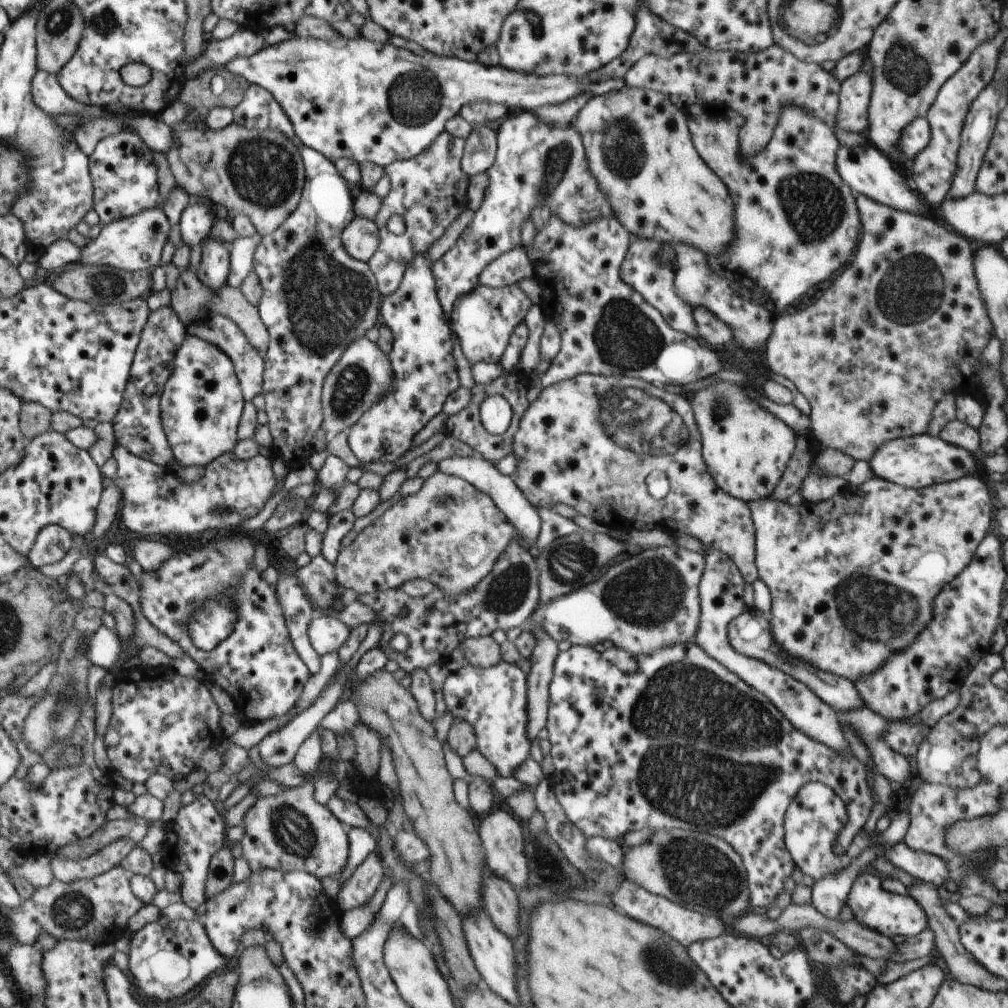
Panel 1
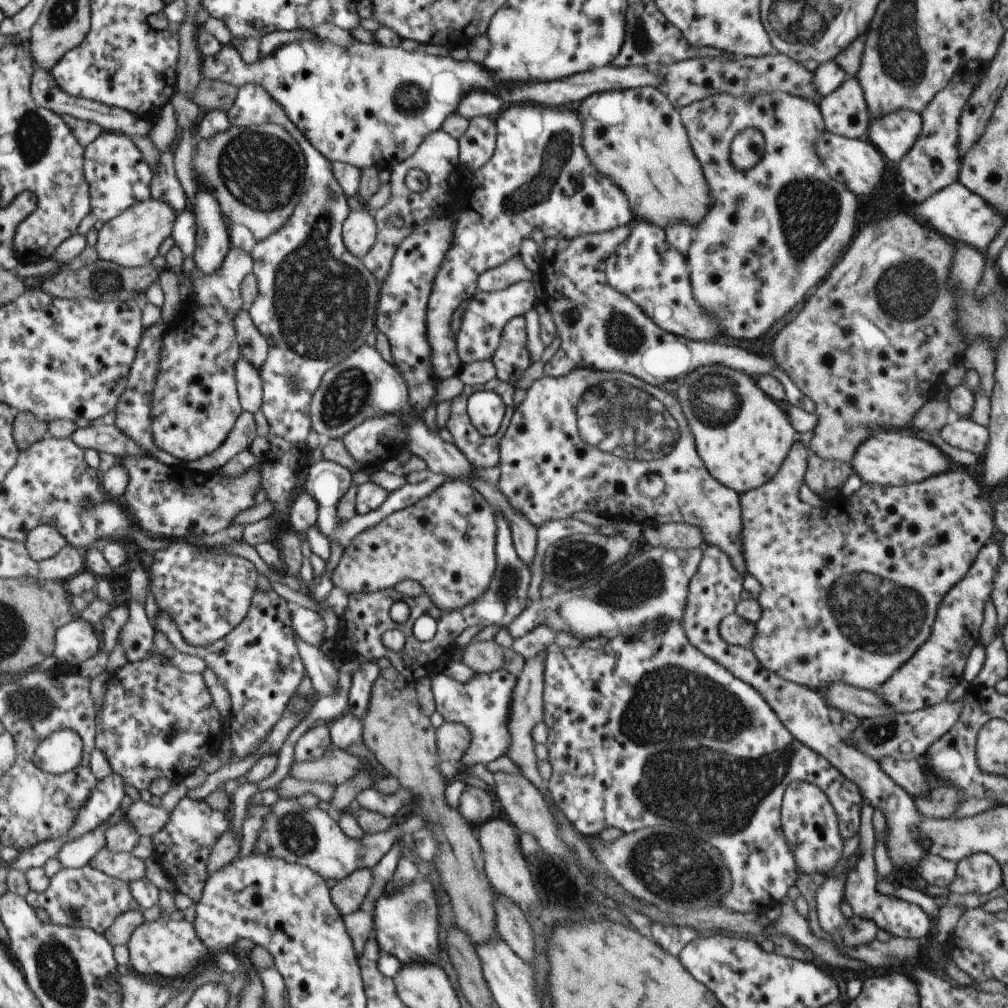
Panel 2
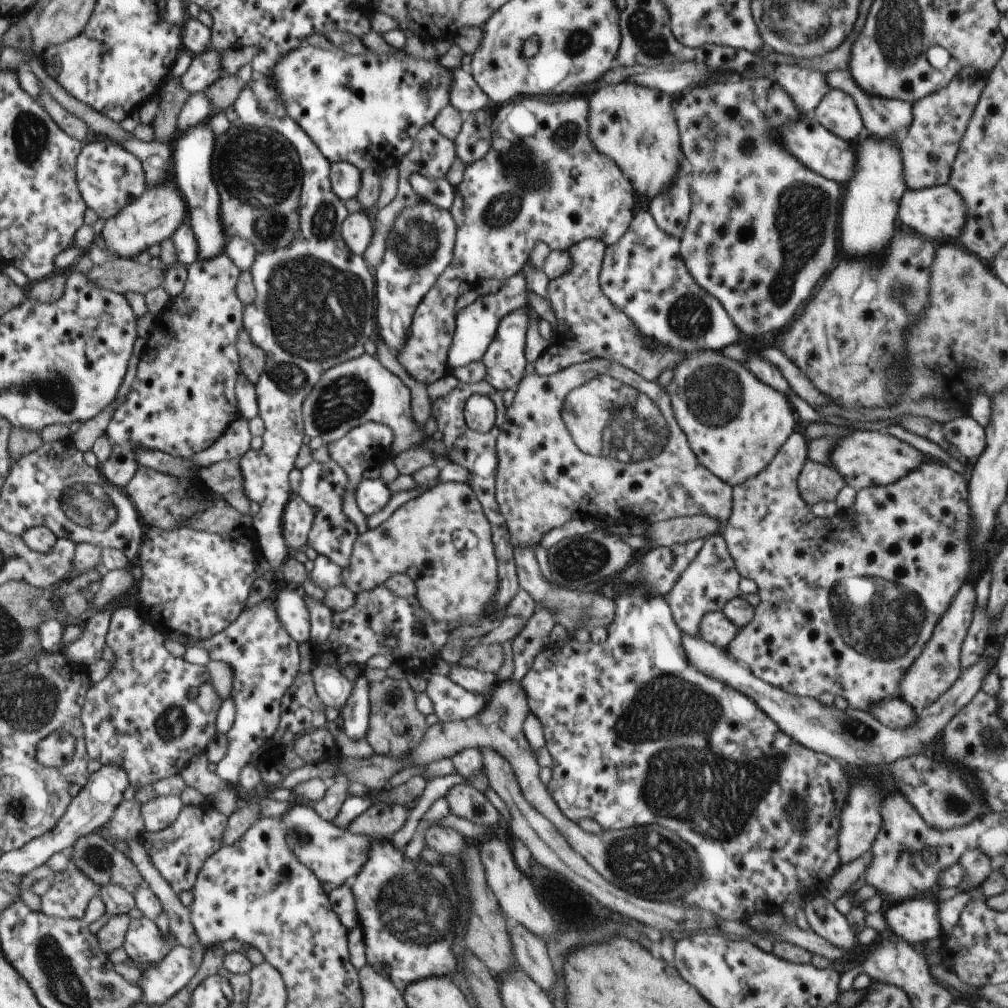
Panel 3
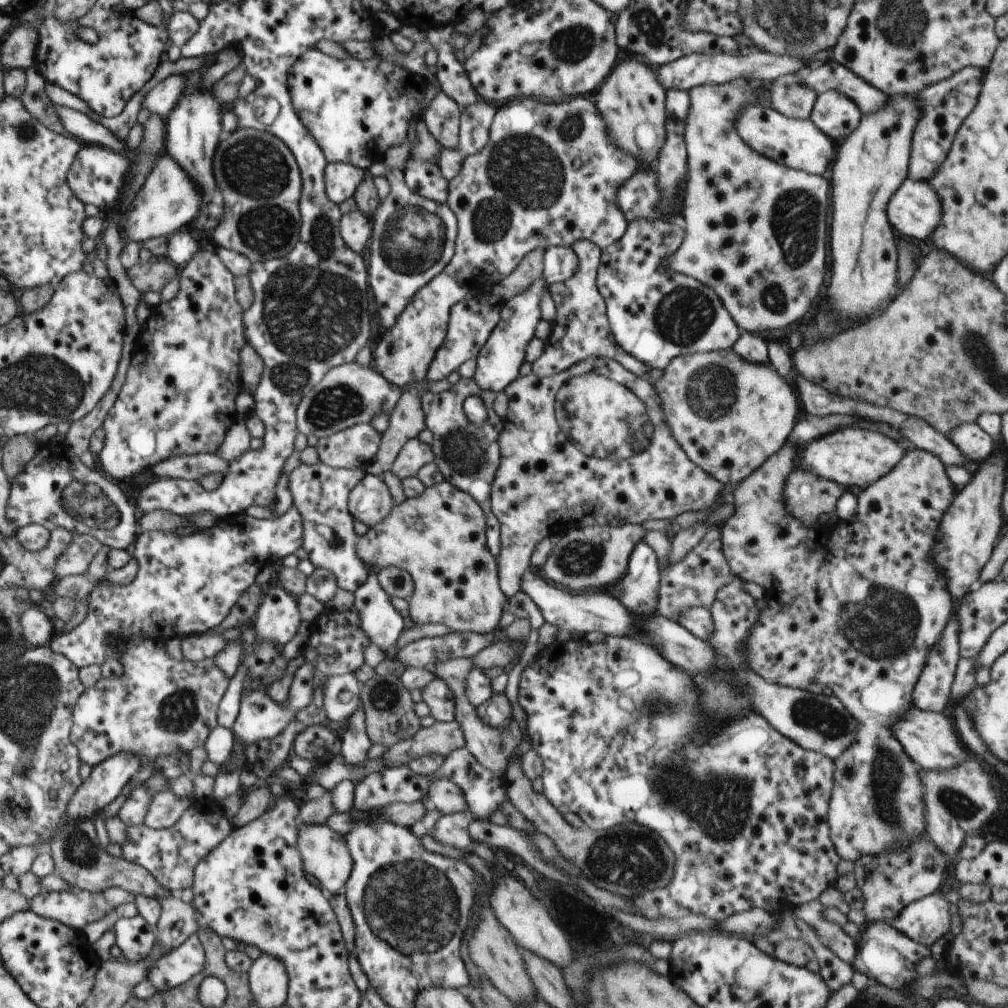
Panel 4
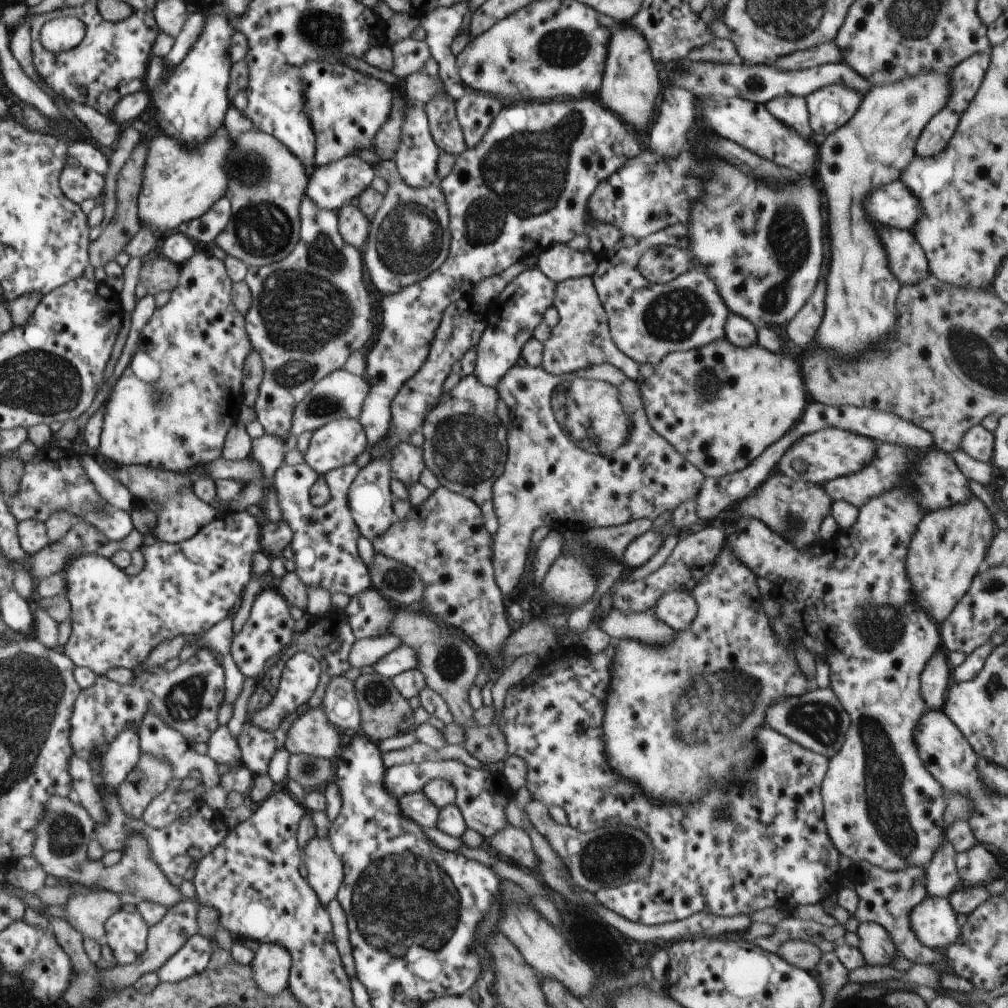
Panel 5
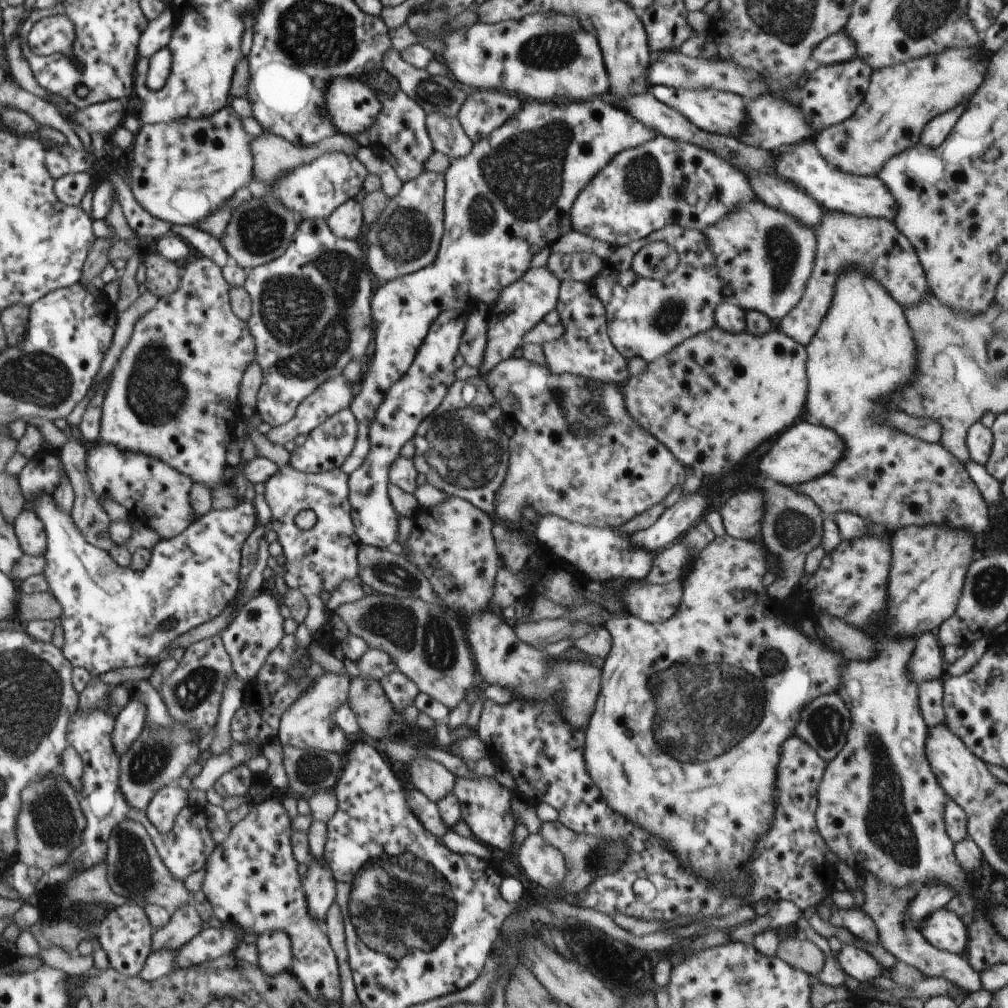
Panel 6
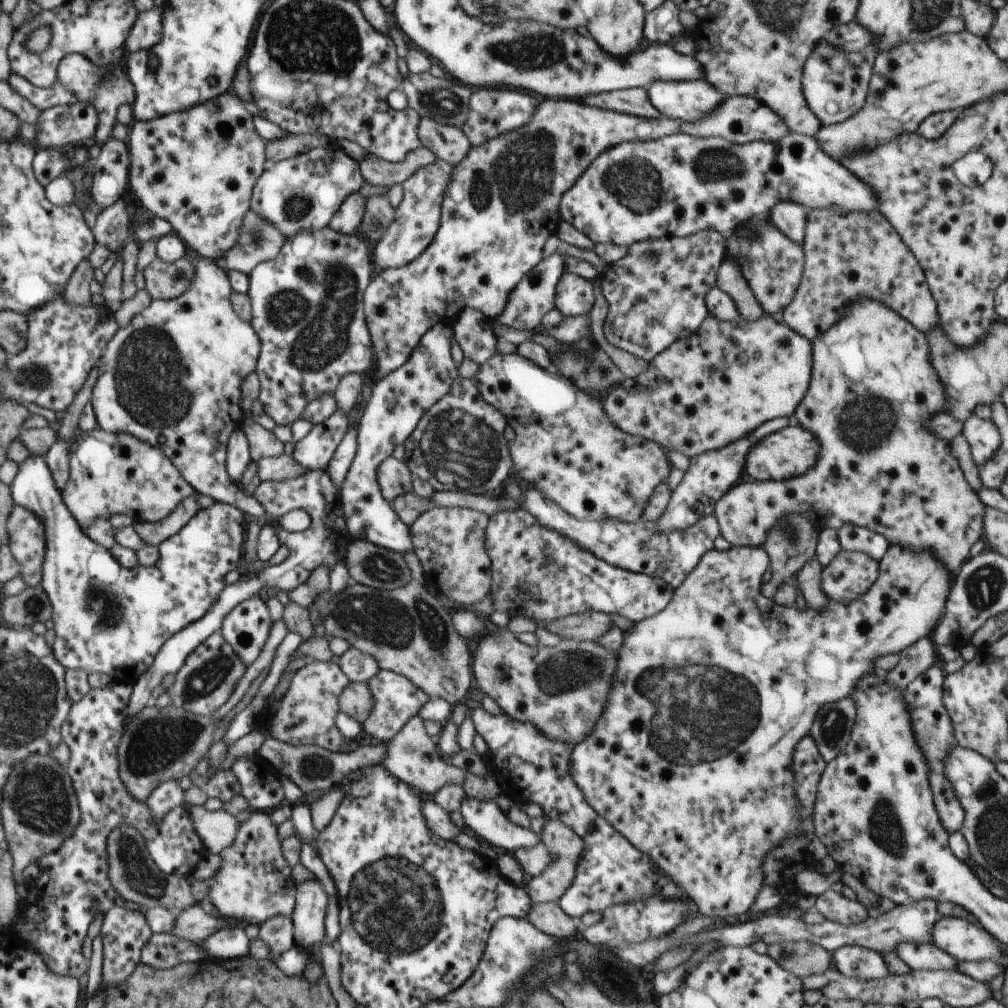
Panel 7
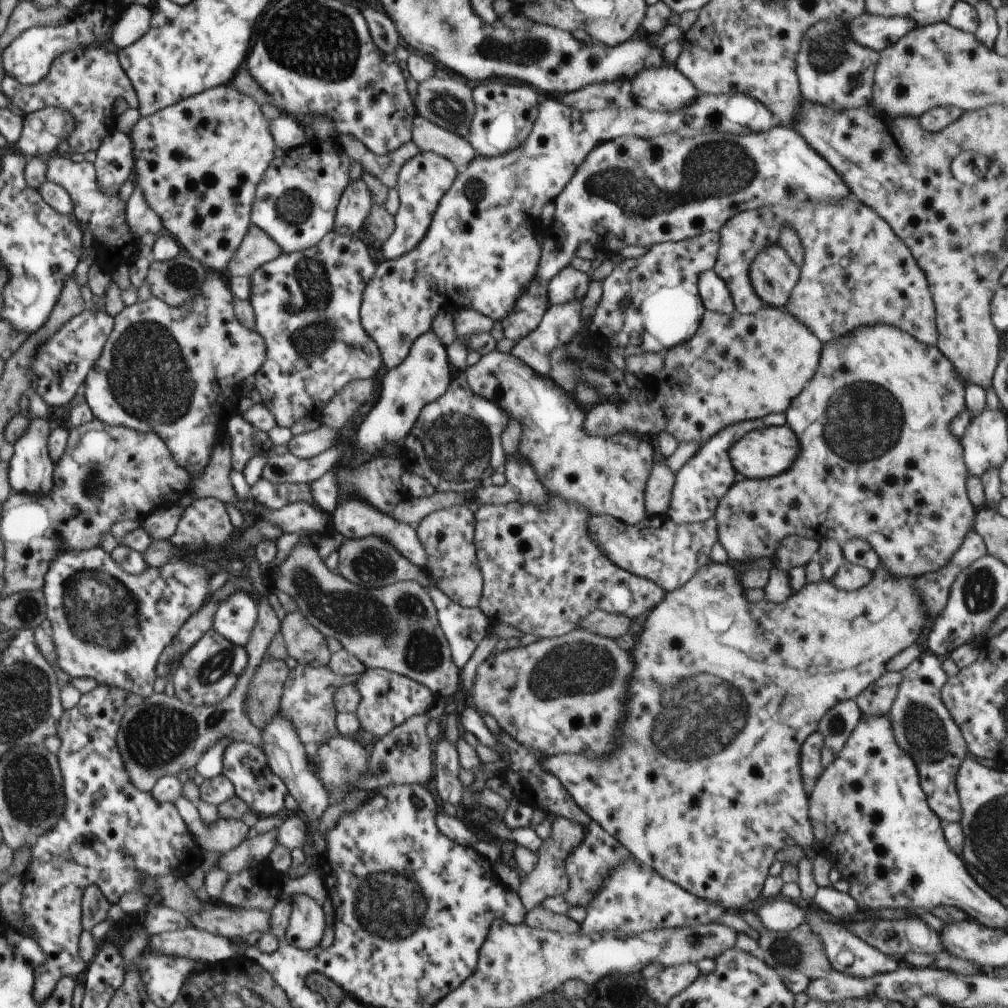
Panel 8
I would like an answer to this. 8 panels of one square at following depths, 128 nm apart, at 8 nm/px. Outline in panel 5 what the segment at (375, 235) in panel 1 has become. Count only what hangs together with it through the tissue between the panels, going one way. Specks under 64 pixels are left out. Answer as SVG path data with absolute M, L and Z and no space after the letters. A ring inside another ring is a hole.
M348 204L337 211L338 230L346 244L362 250L369 235L370 220L359 207Z

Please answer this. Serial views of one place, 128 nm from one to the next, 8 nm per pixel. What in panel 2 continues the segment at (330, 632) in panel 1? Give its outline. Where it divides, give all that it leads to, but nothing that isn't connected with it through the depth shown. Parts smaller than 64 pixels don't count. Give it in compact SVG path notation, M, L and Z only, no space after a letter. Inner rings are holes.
M291 605L292 628L300 640L312 646L321 647L324 640L324 620L322 616L305 607Z

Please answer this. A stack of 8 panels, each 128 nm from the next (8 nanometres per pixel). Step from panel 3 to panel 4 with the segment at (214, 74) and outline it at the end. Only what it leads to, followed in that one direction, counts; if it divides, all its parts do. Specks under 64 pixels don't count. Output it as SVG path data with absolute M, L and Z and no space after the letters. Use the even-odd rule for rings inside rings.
M184 73L168 76L164 82L160 82L146 94L141 108L148 110L151 115L166 117L184 94L184 88L186 88Z

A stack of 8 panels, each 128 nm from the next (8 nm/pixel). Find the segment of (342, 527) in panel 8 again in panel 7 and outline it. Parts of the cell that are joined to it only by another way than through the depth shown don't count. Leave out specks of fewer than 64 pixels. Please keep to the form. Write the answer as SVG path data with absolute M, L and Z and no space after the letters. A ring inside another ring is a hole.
M450 318L430 328L420 338L408 362L380 378L373 386L370 400L358 424L358 452L340 489L350 539L363 538L401 555L414 551L410 525L397 515L395 507L382 496L378 486L378 466L390 458L394 448L404 443L414 432L420 417L450 392L452 383L459 376L458 365L453 361L450 348L454 337L450 325L452 321Z

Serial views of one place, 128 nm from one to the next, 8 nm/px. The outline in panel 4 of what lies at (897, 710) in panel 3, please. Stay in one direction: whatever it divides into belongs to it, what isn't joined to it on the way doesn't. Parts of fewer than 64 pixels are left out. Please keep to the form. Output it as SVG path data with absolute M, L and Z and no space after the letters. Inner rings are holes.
M913 705L896 724L892 724L892 734L909 758L924 770L954 770L966 760L966 748L958 738L959 734L948 721L948 716L943 716L941 712L923 711Z

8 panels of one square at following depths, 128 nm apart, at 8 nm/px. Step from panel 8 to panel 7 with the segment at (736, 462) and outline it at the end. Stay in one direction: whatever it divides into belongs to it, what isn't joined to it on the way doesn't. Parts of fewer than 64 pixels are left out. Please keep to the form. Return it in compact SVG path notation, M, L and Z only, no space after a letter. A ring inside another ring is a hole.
M788 425L770 434L768 438L762 438L756 446L748 450L745 469L756 481L796 478L806 474L810 468L814 468L818 460L818 450L820 450L820 442L816 440L816 436L812 436L812 432L806 432L800 426Z

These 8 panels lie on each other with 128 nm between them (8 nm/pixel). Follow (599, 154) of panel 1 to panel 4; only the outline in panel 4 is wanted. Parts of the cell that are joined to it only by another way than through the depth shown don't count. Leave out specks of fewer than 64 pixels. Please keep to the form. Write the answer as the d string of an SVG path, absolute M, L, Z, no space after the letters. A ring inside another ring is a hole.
M629 55L615 64L596 92L596 106L606 116L606 124L614 144L626 154L634 154L646 164L658 160L660 148L666 142L666 89L660 86L654 74L655 68L642 59Z

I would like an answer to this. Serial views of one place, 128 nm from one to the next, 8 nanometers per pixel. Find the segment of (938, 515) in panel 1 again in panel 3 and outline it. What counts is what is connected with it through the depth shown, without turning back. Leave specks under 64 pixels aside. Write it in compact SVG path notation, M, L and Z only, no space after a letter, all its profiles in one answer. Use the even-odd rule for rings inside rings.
M798 432L792 433L792 436L786 440L784 446L782 446L782 448L778 451L778 454L776 454L776 458L774 458L774 460L772 460L772 462L770 462L770 464L768 464L768 466L766 466L766 468L764 468L764 470L762 470L758 476L754 476L754 478L748 478L746 482L742 482L742 484L733 486L732 516L730 516L728 524L724 526L722 535L724 540L726 540L726 544L728 546L732 560L734 560L734 566L736 566L736 570L738 570L741 578L746 578L756 583L756 586L758 587L758 593L761 597L761 602L755 608L755 615L750 624L746 625L744 628L741 628L739 630L738 636L736 636L736 638L734 638L734 640L732 640L732 642L730 642L730 644L727 646L728 653L733 659L737 659L740 663L743 663L751 671L753 671L753 673L758 678L760 678L760 680L764 680L764 682L767 682L769 685L775 686L776 688L781 688L784 690L784 692L789 692L790 694L794 694L794 696L817 699L823 692L839 694L842 696L842 698L844 698L844 700L847 700L851 709L858 709L870 713L870 708L872 708L876 702L879 702L880 700L888 700L888 698L898 698L898 696L900 696L900 680L904 677L904 674L906 674L910 666L913 665L913 662L920 656L920 654L922 654L922 650L924 650L926 643L929 642L930 637L933 635L934 628L936 628L938 621L942 618L942 616L944 616L944 612L948 610L948 606L950 606L950 602L954 600L954 596L956 596L956 592L960 590L960 586L969 580L970 567L972 566L972 562L974 562L975 552L972 552L972 548L970 548L970 540L968 540L968 538L970 538L970 528L972 528L972 518L970 518L970 504L968 504L968 480L966 480L962 474L955 472L946 465L936 464L936 462L924 461L922 464L920 464L920 466L918 466L918 468L916 468L916 470L912 470L908 476L900 478L898 482L893 482L892 484L887 484L886 486L880 485L866 487L857 491L857 495L852 506L844 509L838 509L833 518L826 520L814 515L811 507L808 506L808 504L804 502L802 496L800 496L800 490L798 488L798 476L800 476L802 467L808 459L807 442L808 440L805 438L805 435L802 435ZM848 572L878 572L878 576L882 576L882 578L872 578L872 580L870 580L870 582L872 582L872 584L874 584L874 586L878 589L874 594L872 594L870 600L868 600L868 602L865 604L857 605L851 601L846 602L845 590L842 590L842 592L840 592L840 590L834 590L834 592L832 592L832 586L838 582L838 578L844 578L844 576L848 576Z

